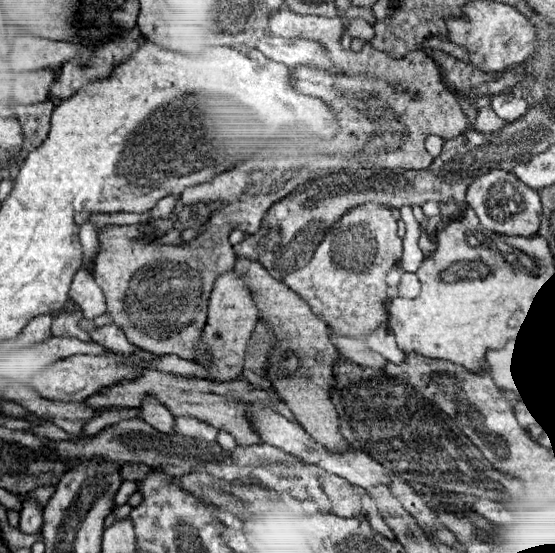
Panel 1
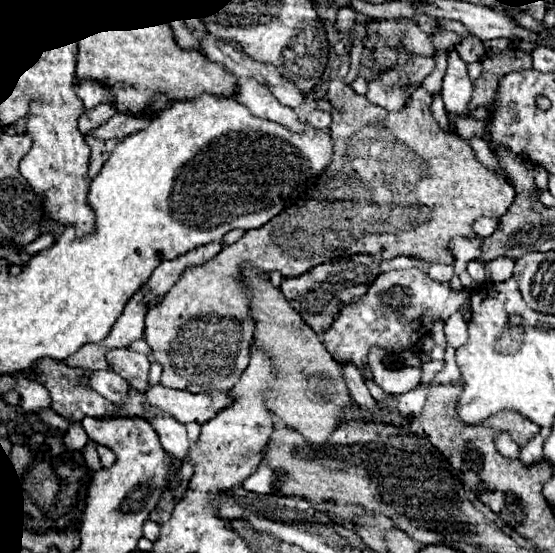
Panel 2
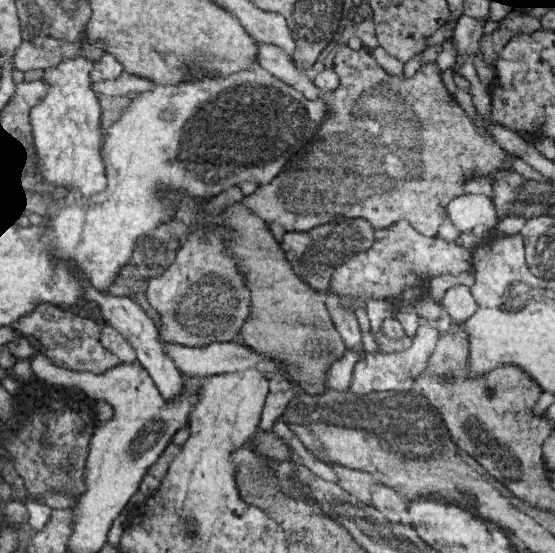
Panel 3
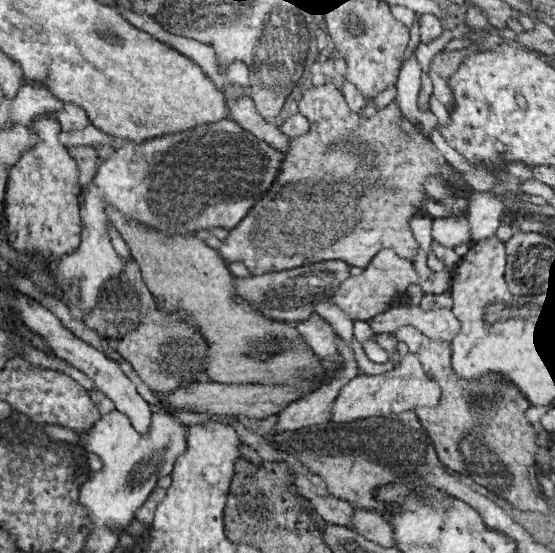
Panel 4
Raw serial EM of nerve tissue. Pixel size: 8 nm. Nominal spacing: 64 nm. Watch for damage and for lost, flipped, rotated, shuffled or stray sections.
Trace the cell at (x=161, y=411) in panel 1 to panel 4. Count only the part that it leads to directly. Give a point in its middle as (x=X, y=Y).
(x=107, y=377)

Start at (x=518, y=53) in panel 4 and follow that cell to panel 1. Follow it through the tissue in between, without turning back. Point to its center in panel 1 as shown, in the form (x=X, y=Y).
(x=498, y=37)

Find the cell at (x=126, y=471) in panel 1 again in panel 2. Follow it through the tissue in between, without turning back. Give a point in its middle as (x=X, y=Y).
(x=165, y=509)

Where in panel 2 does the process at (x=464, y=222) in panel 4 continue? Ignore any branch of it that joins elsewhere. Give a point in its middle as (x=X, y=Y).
(x=464, y=252)

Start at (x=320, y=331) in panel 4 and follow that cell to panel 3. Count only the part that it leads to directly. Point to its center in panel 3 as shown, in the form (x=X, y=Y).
(x=347, y=326)

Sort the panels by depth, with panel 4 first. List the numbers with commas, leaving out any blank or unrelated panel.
4, 3, 2, 1

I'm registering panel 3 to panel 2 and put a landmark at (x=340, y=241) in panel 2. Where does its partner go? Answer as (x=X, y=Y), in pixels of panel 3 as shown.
(x=345, y=200)

